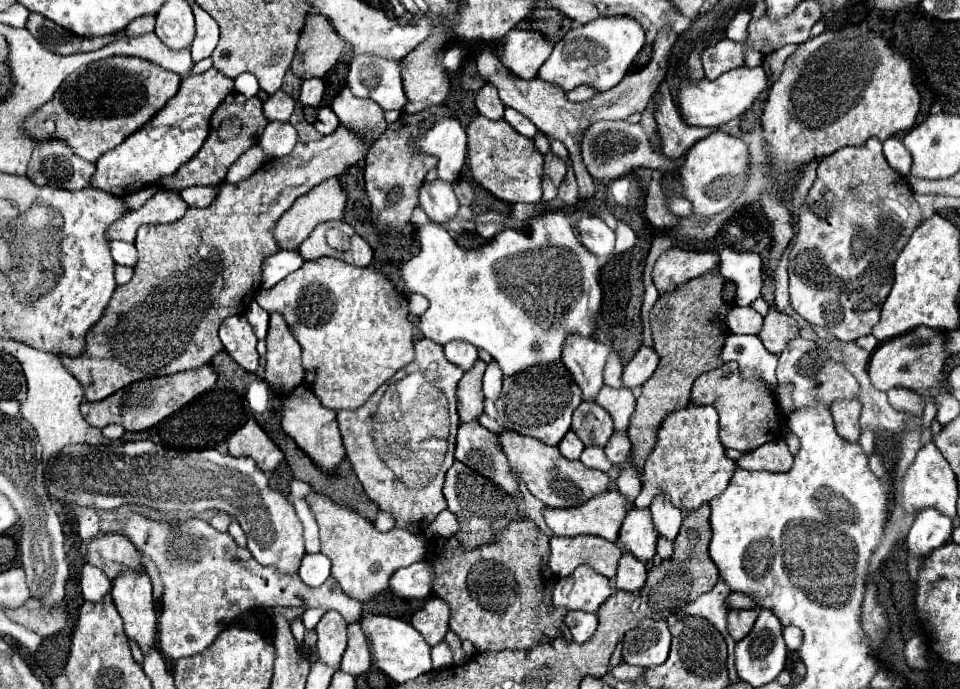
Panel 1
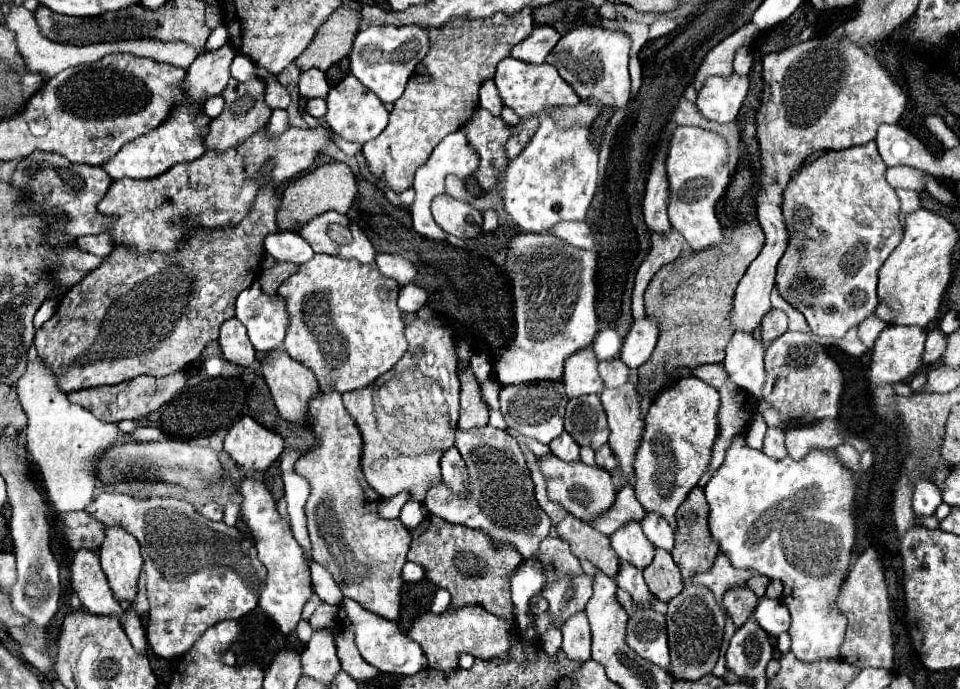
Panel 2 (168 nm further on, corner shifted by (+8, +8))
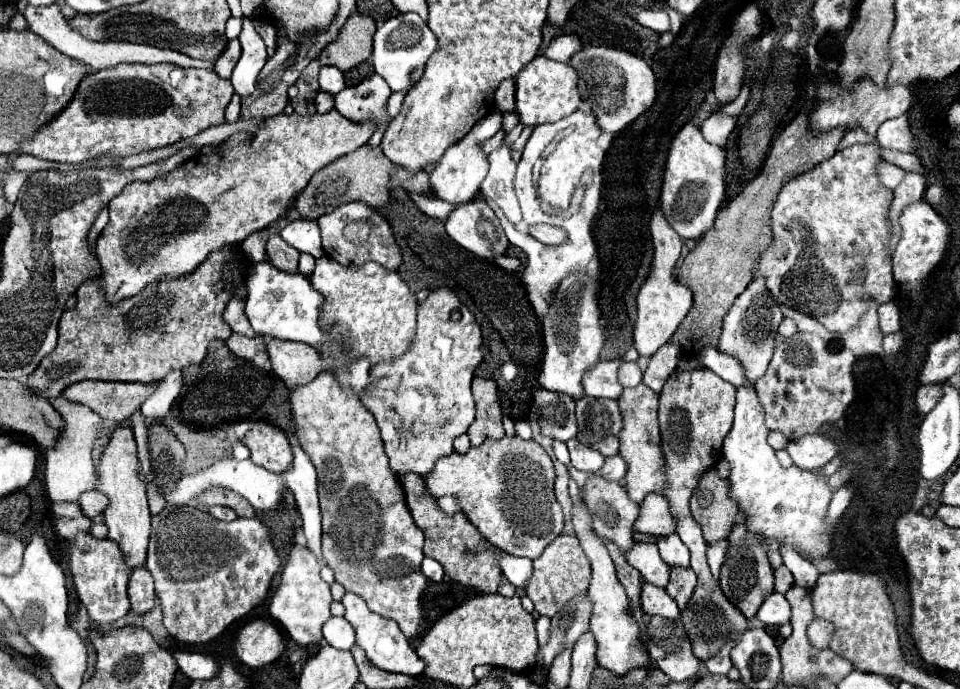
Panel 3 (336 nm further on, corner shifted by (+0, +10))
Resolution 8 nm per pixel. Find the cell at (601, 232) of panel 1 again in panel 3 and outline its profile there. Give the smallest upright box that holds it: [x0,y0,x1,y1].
[529,224,567,244]

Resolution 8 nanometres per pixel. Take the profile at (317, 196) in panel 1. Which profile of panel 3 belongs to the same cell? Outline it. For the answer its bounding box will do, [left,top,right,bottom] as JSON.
[295,146,393,220]

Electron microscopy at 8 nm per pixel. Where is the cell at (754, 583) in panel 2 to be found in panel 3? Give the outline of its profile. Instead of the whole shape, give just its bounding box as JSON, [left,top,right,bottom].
[775,566,793,594]

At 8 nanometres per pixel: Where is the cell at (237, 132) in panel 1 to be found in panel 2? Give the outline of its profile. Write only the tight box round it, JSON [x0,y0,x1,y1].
[205,76,271,150]

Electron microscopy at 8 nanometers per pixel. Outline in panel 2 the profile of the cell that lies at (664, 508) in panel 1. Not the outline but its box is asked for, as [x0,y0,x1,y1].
[641,514,675,552]

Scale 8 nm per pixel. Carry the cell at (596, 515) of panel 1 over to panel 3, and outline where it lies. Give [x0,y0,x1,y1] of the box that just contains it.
[635,494,675,536]

